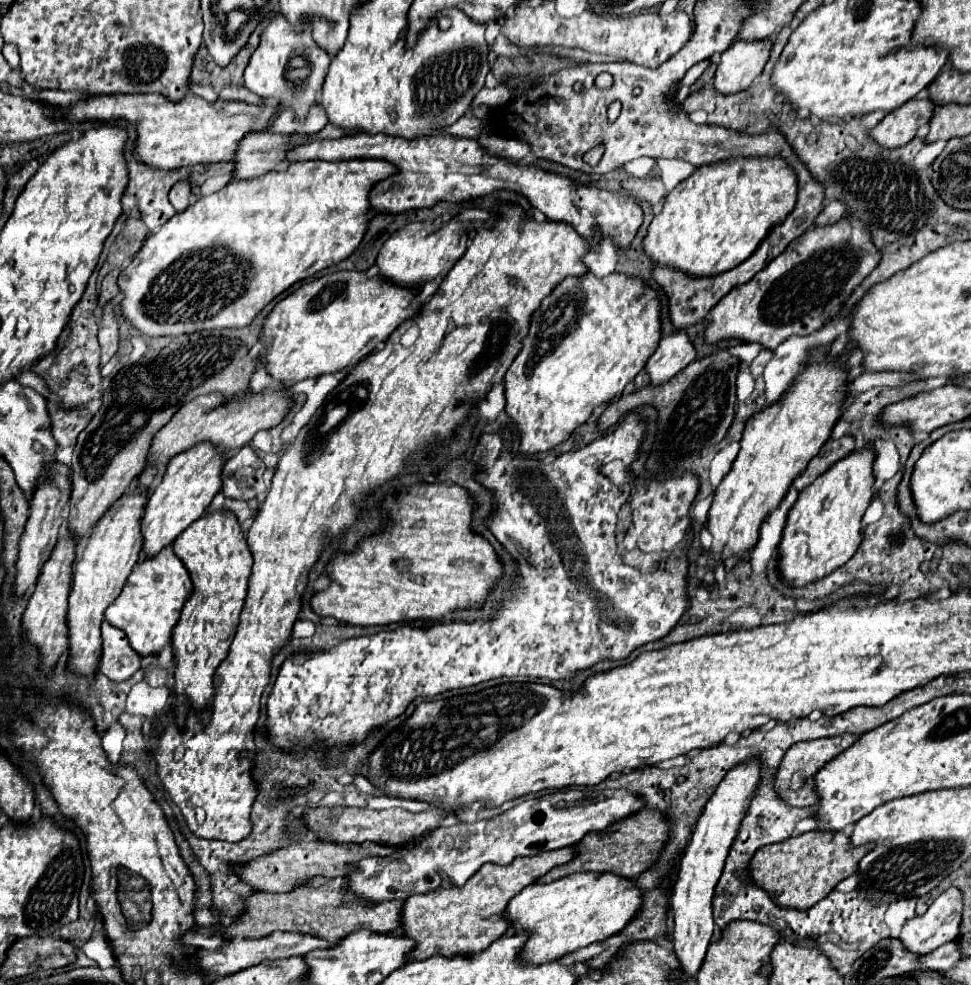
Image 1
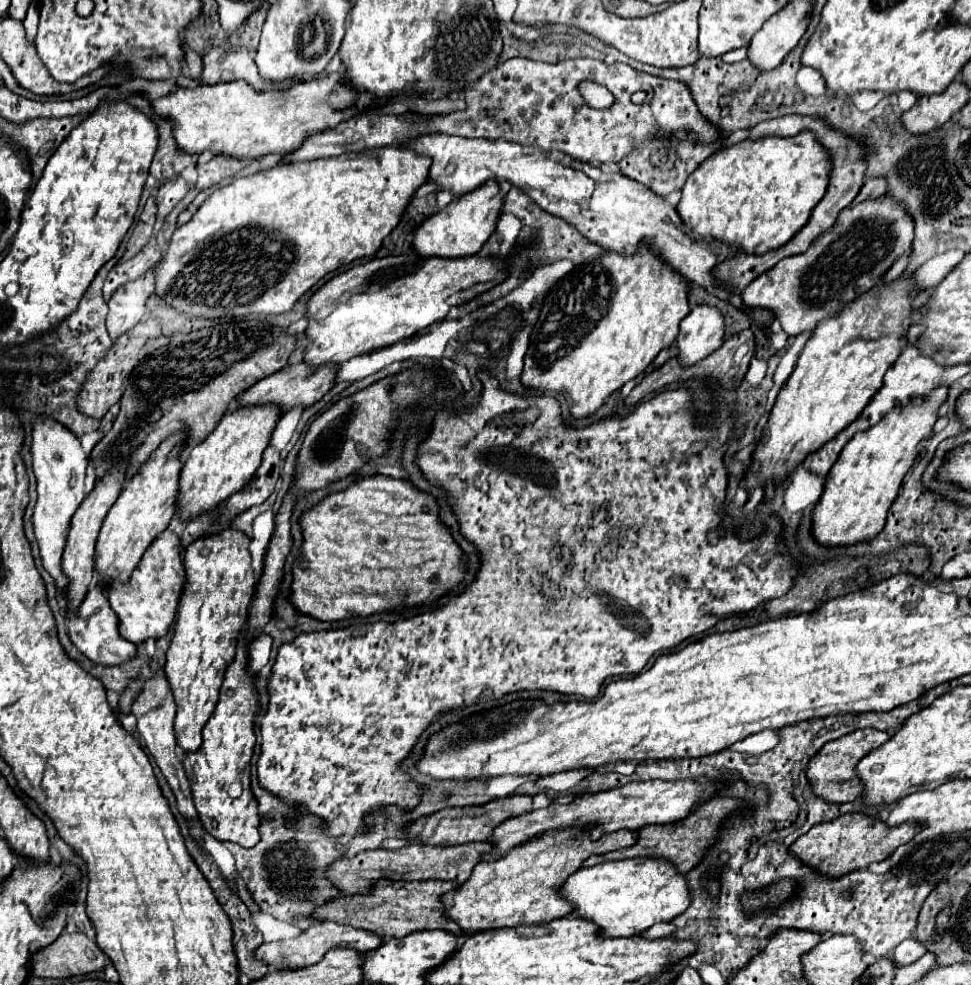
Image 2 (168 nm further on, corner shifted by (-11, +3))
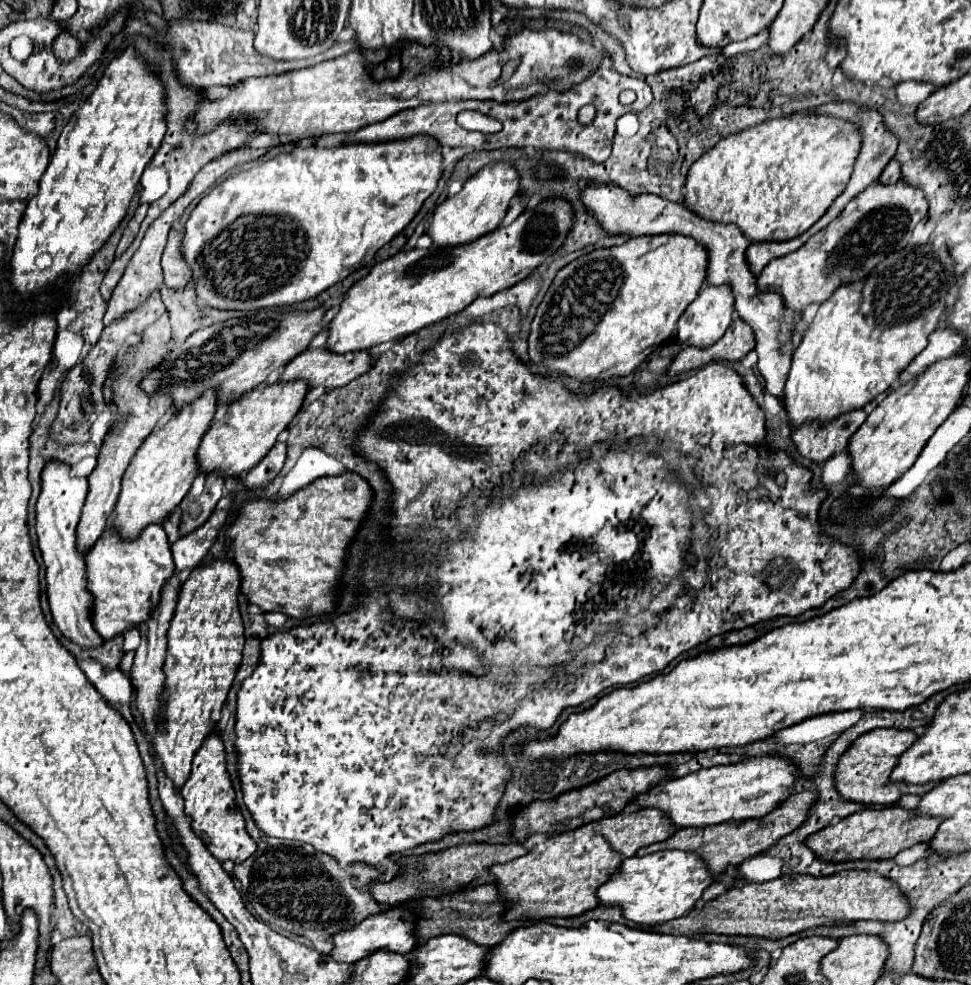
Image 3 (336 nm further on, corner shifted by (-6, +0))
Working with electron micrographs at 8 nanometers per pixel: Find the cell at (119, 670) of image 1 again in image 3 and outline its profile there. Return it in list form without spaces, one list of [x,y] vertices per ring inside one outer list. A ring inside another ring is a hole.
[[[48,464],[42,472],[42,492],[36,504],[36,532],[38,546],[46,564],[48,600],[56,626],[60,632],[82,648],[102,644],[98,632],[90,624],[90,592],[86,592],[86,564],[76,548],[76,526],[82,514],[82,506],[88,494],[88,482],[84,478],[70,476],[70,466]]]

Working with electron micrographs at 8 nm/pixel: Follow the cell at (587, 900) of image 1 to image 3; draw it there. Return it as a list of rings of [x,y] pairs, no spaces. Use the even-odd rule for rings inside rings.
[[[664,850],[648,856],[634,856],[622,862],[618,872],[606,884],[602,884],[602,888],[598,888],[598,898],[606,906],[620,904],[626,920],[658,924],[688,914],[700,900],[702,892],[714,882],[716,876],[706,868],[706,862],[698,854]]]

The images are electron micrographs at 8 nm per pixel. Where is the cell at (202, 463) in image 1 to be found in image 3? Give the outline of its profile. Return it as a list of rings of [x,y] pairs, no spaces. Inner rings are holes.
[[[306,380],[274,382],[274,384],[258,386],[248,394],[240,396],[238,400],[234,400],[226,416],[214,422],[204,434],[198,450],[200,468],[206,472],[212,472],[214,468],[218,468],[220,472],[226,472],[226,478],[232,478],[232,476],[238,478],[242,472],[248,472],[252,464],[258,464],[258,460],[266,456],[266,452],[276,444],[278,434],[286,430],[292,418],[300,412],[308,390],[310,386]]]

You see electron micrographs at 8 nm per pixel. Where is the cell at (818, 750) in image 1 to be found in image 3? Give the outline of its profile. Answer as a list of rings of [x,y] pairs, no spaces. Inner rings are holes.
[[[878,728],[874,732],[868,732],[866,736],[860,736],[846,756],[840,758],[838,772],[836,772],[836,790],[842,792],[842,796],[862,802],[862,804],[896,804],[900,796],[904,794],[926,794],[938,784],[896,784],[890,782],[890,774],[894,766],[898,764],[898,758],[918,740],[918,734],[912,730],[896,730],[896,728]]]

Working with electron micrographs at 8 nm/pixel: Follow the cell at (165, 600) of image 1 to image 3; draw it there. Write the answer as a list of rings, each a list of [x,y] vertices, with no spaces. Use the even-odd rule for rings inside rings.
[[[162,524],[146,526],[140,532],[140,536],[136,536],[134,540],[126,540],[126,538],[122,540],[122,536],[114,528],[106,528],[102,538],[98,538],[98,542],[92,548],[88,548],[84,562],[86,562],[86,580],[88,580],[86,588],[92,594],[92,626],[104,640],[110,640],[110,636],[122,634],[128,628],[134,628],[140,622],[144,622],[150,616],[150,610],[160,600],[162,584],[174,572],[172,552]]]

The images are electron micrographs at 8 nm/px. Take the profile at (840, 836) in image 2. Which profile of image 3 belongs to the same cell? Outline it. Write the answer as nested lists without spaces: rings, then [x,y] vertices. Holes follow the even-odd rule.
[[[888,806],[882,810],[862,810],[858,814],[842,818],[838,824],[822,828],[814,836],[808,836],[808,848],[828,862],[894,858],[898,852],[918,842],[928,842],[936,834],[940,822],[942,818],[938,816],[918,816],[912,810],[904,810],[902,806]]]

